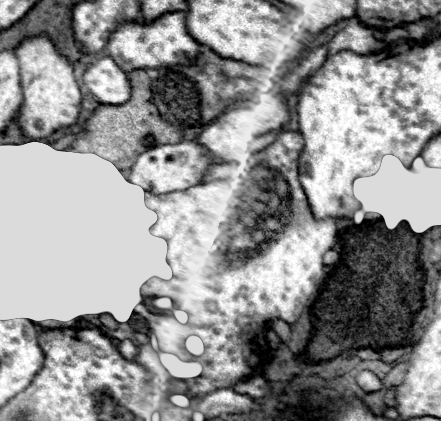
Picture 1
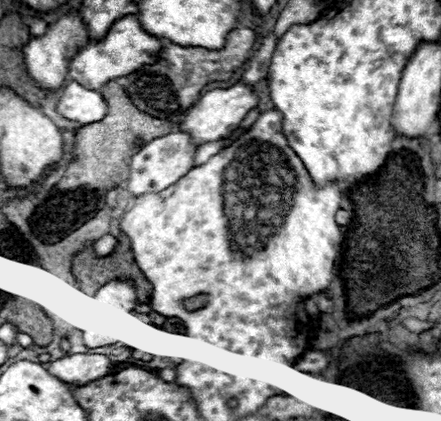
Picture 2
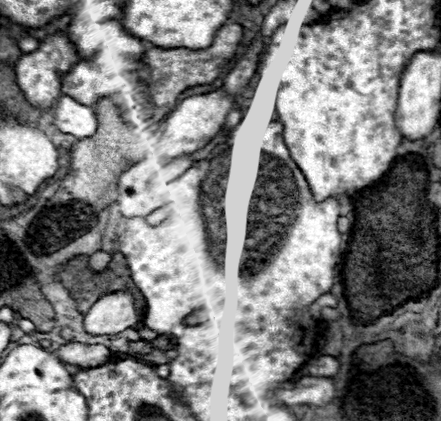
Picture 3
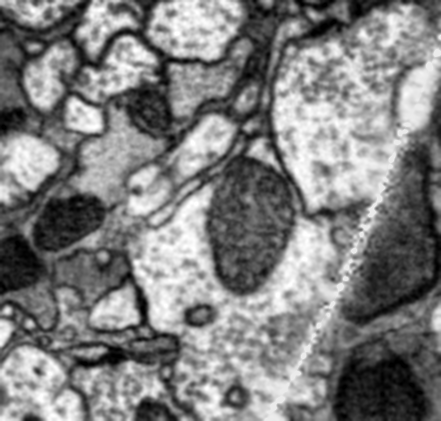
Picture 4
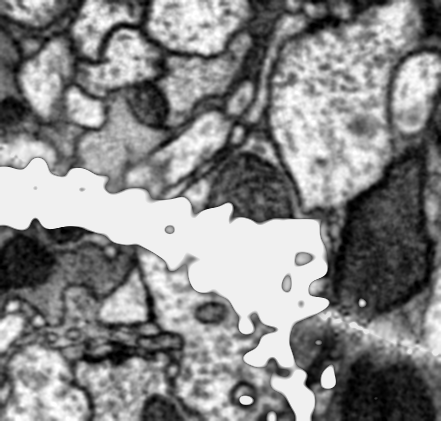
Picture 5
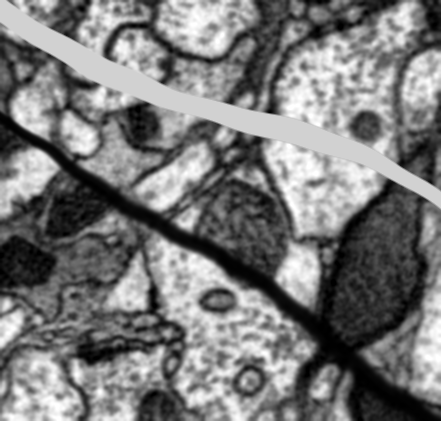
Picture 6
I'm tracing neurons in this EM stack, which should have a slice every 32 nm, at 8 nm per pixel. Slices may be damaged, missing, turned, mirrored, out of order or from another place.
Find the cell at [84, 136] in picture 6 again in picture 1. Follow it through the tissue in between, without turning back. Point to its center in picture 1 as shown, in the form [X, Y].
[107, 82]

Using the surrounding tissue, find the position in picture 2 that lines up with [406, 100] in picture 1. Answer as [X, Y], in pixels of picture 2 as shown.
[370, 42]

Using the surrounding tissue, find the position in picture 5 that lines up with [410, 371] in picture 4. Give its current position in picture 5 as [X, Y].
[413, 377]

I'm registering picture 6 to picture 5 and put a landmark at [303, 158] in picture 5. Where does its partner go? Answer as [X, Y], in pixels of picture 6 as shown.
[295, 182]

